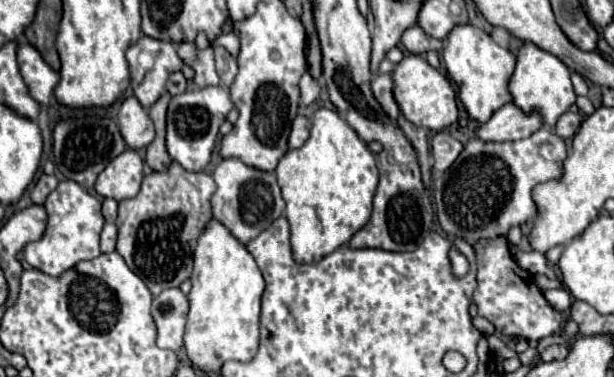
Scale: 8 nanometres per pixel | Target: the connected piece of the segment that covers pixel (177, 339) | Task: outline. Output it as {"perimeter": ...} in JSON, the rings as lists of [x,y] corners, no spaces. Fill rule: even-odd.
{"perimeter":[[[168,288],[152,300],[152,318],[158,328],[158,346],[180,350],[188,316],[188,296],[180,288]]]}

